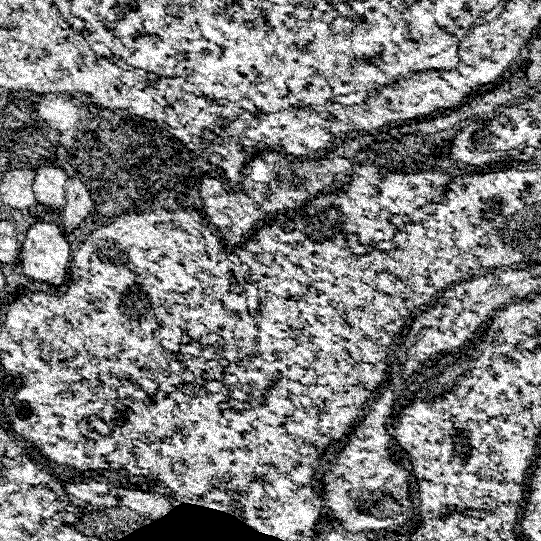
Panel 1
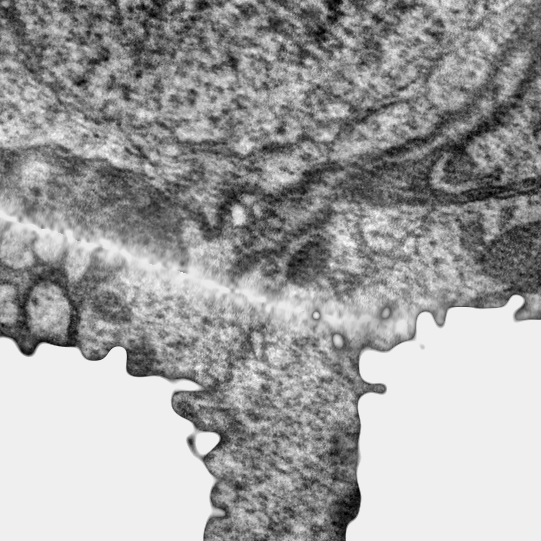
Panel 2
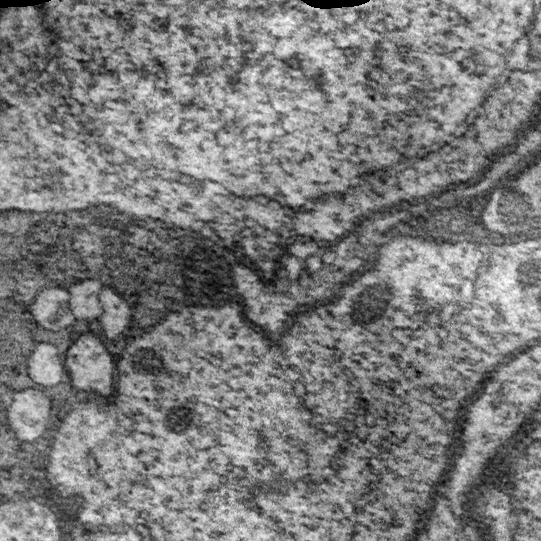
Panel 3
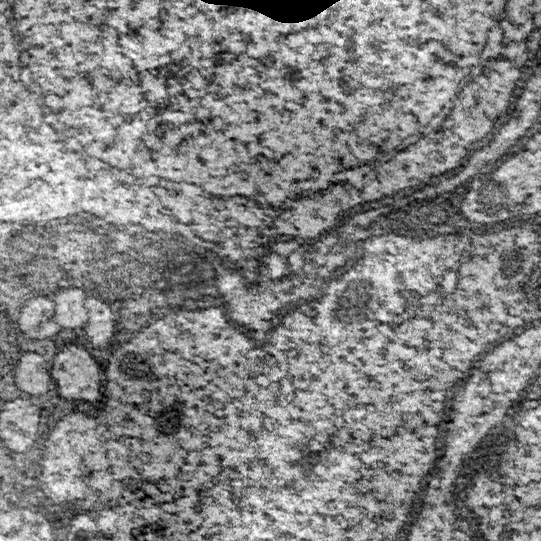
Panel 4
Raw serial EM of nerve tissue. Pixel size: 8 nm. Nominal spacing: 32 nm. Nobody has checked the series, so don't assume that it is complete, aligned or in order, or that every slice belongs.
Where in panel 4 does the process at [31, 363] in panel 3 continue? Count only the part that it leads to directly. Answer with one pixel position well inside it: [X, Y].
[33, 378]

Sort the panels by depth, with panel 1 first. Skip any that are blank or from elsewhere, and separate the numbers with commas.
1, 2, 4, 3

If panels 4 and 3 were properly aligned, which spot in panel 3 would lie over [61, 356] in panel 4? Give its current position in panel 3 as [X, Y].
[75, 348]

